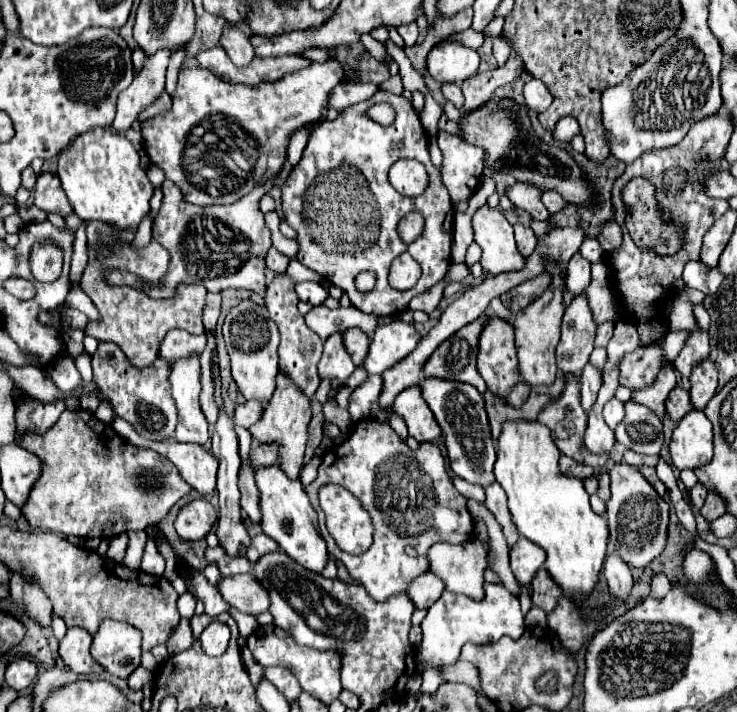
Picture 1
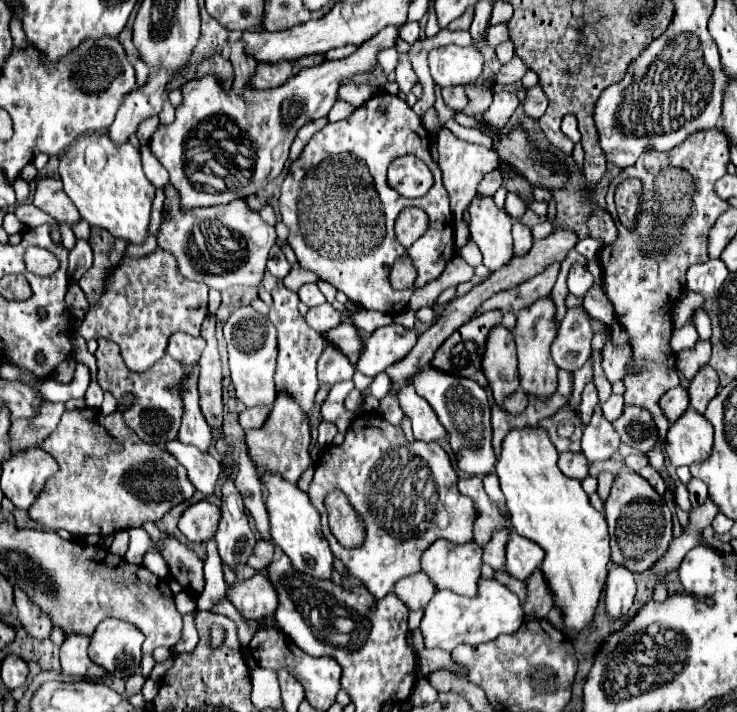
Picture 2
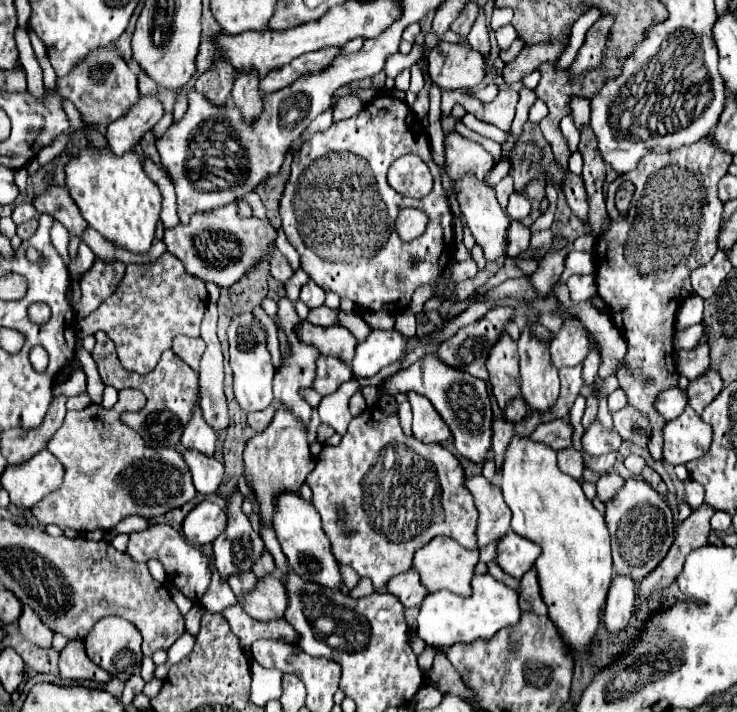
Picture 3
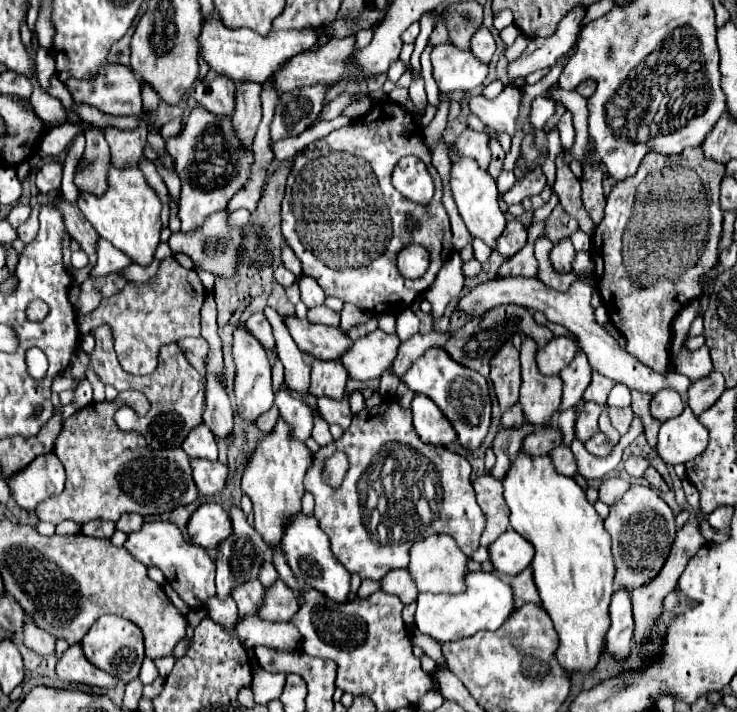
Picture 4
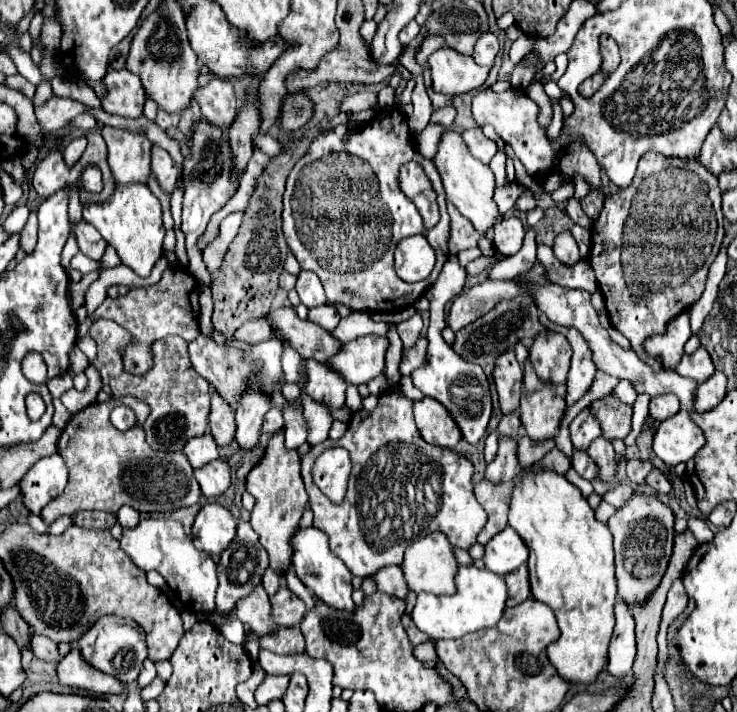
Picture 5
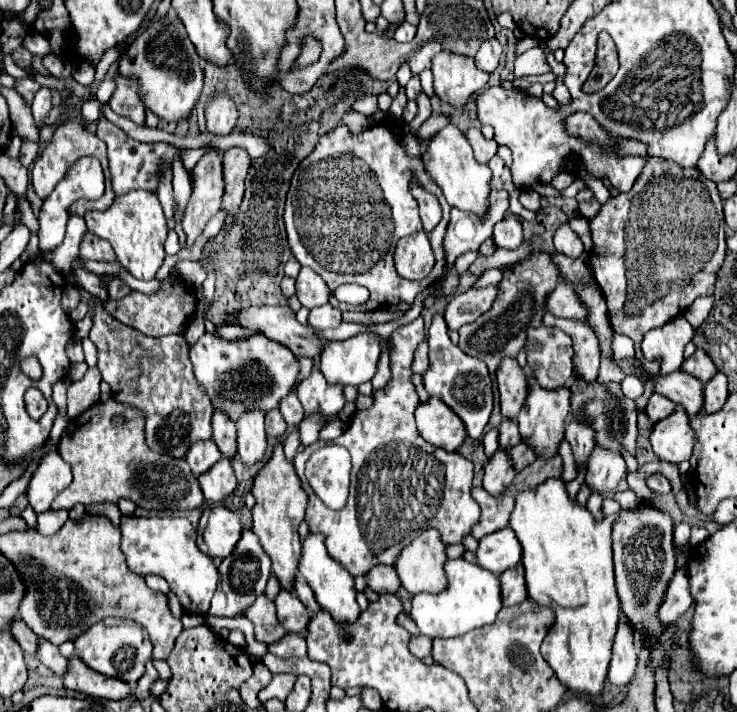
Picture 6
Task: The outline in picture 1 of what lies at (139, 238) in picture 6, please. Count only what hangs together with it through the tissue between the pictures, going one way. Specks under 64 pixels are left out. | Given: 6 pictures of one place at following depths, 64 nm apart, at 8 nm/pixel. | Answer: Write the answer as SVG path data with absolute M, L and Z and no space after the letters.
M96 128L78 136L58 156L58 176L74 212L90 222L100 220L118 230L136 232L150 210L154 186L140 166L138 150L122 134Z

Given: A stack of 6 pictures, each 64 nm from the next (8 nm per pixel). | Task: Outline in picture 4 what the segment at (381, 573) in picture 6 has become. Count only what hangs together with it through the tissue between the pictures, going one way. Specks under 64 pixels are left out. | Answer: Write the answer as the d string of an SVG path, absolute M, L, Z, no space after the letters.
M390 570L382 580L382 590L388 594L398 596L404 604L412 604L418 598L418 590L416 584L412 582L408 570Z

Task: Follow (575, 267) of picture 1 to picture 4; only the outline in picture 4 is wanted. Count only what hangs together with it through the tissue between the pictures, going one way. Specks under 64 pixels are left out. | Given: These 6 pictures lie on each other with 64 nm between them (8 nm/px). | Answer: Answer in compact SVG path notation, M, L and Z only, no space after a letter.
M510 276L510 278L494 278L494 280L474 286L466 296L462 296L458 300L456 310L468 314L470 318L484 316L488 310L492 310L494 306L500 306L500 304L522 304L522 306L528 306L530 310L538 310L538 312L546 314L546 318L550 322L562 324L578 336L580 346L586 350L592 370L596 370L616 382L624 382L630 390L638 390L638 392L652 394L652 396L658 394L660 390L672 388L682 396L684 404L688 404L686 394L688 394L688 386L692 382L674 370L670 370L668 374L656 374L654 370L648 370L648 366L644 366L642 362L636 362L636 358L632 358L632 354L628 354L624 348L620 348L618 342L596 322L594 308L590 306L590 296L592 296L592 288L584 282L574 282L568 292L558 294L558 290L550 290L538 278L522 278L522 276L512 278Z

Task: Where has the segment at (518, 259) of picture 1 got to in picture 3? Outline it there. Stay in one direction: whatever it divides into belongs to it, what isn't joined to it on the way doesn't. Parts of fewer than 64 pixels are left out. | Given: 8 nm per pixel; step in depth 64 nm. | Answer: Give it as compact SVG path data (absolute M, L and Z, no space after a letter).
M464 174L456 186L456 200L460 204L462 218L466 226L470 228L474 240L484 248L486 260L498 260L506 252L506 228L510 224L510 218L506 212L502 212L498 200L496 200L496 190L492 184L486 180L478 180L474 174Z

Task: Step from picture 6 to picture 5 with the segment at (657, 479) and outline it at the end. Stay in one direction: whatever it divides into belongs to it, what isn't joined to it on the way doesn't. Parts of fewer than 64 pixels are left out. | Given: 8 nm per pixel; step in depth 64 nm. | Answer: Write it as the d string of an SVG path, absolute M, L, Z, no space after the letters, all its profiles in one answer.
M654 468L654 470L646 476L646 484L648 484L650 488L654 488L658 494L668 494L668 492L672 490L672 484L668 482L668 478L666 478L658 468Z

